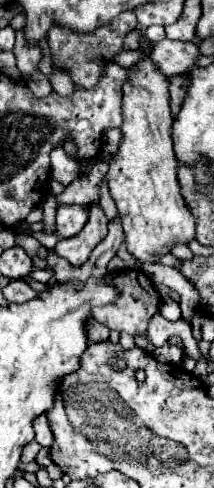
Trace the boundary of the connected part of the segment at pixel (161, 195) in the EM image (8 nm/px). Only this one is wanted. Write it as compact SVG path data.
M144 58L136 66L130 68L130 78L124 84L124 100L122 100L122 144L114 160L110 160L110 170L108 170L108 184L110 184L110 194L116 200L122 226L126 232L126 246L128 252L140 260L142 264L156 264L160 262L162 256L170 254L170 250L176 244L188 244L196 240L196 218L192 216L190 208L186 206L182 194L180 194L180 182L178 182L178 162L172 150L172 112L170 112L170 96L168 96L168 84L170 80L160 74L150 58Z

